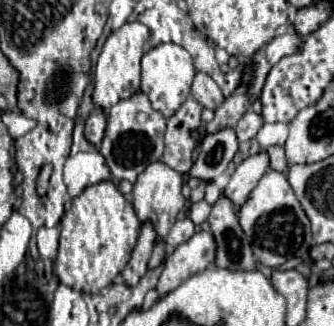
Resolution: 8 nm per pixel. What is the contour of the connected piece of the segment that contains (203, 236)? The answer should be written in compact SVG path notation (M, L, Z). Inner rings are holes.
M198 231L186 243L178 245L164 263L164 271L156 287L158 295L164 297L164 293L176 289L176 285L192 277L192 273L202 273L210 267L214 263L214 251L216 243L210 231Z

